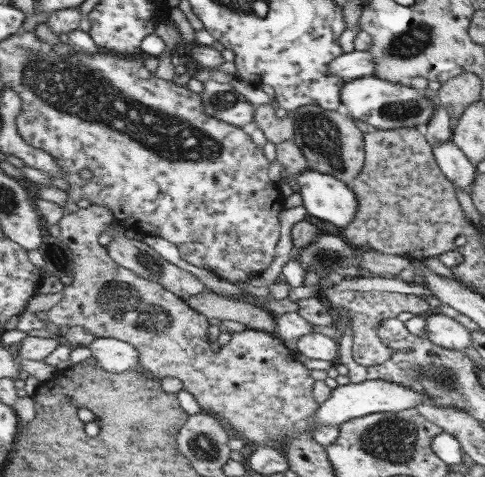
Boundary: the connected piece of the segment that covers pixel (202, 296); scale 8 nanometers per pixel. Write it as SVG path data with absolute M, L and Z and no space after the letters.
M205 291L192 296L187 303L198 312L201 312L208 318L217 318L218 320L234 320L240 322L248 329L254 329L262 332L275 332L276 317L270 314L270 310L248 302L232 300L232 297L216 294L212 291Z

